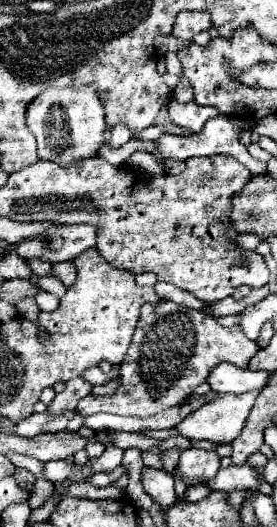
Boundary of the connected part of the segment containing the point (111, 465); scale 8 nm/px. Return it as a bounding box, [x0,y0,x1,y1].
[84,445,124,473]

